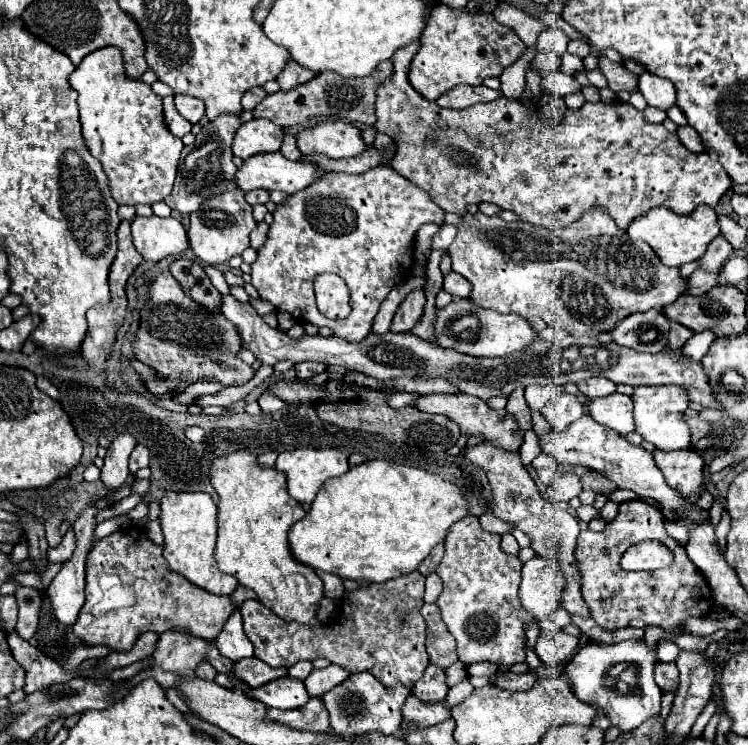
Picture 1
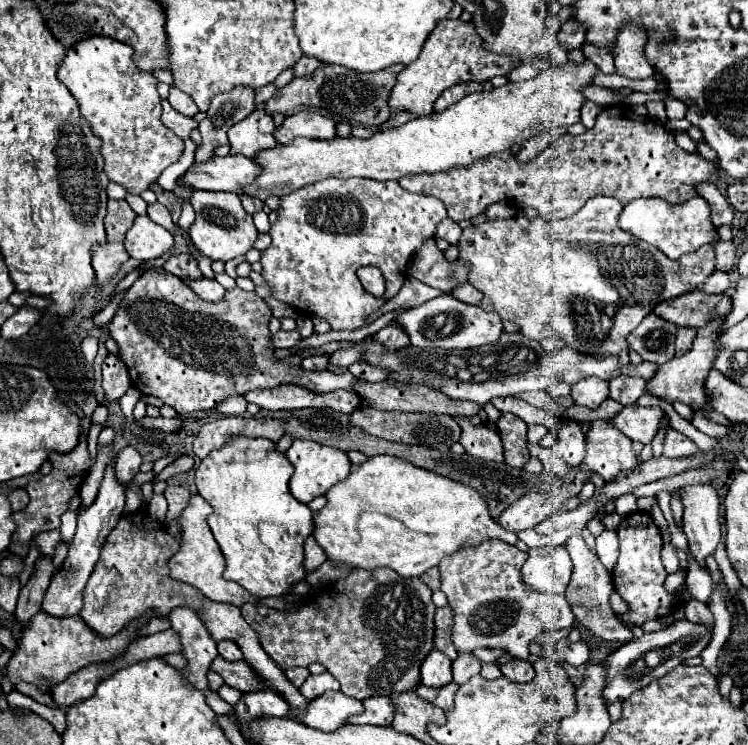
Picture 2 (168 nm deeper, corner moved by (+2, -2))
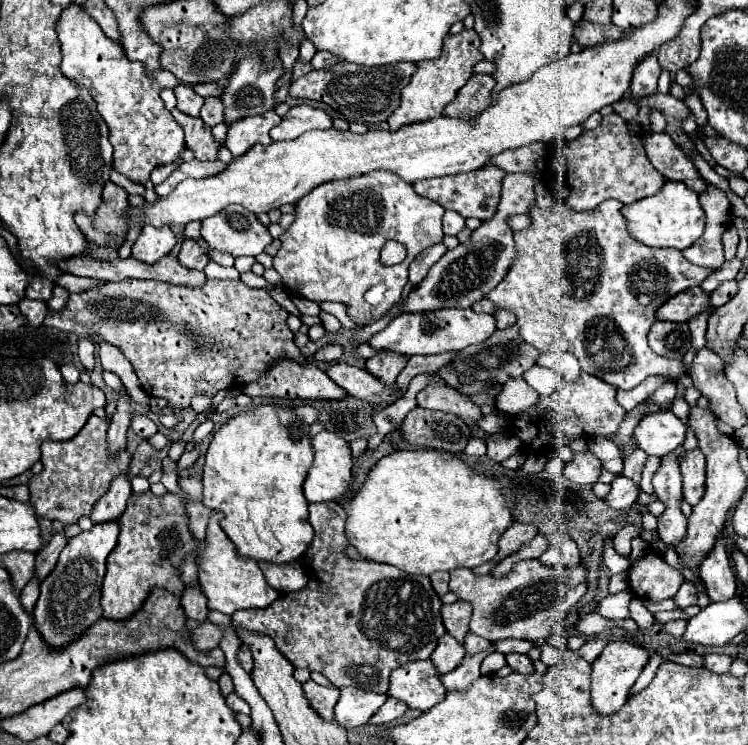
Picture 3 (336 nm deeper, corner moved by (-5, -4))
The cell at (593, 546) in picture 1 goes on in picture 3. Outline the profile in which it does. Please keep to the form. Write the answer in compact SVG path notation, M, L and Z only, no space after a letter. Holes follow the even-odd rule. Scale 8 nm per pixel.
M652 546L628 570L628 590L642 600L660 602L664 598L670 598L678 592L682 582L684 576L678 570L670 568Z

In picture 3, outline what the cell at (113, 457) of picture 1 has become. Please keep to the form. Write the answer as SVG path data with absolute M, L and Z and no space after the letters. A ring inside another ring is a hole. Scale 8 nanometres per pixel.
M108 520L104 524L94 524L92 530L82 532L68 540L62 550L56 568L50 576L40 584L40 598L34 608L34 624L38 632L50 646L60 646L70 640L76 640L102 616L100 606L100 588L106 572L106 558L114 550L118 542L120 526L116 520Z

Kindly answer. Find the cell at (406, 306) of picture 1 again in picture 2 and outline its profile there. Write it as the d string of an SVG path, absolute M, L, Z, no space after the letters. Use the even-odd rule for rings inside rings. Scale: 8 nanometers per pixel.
M395 322L385 326L383 330L379 330L375 334L375 342L383 342L383 346L387 346L387 350L401 350L401 348L409 346L407 334Z

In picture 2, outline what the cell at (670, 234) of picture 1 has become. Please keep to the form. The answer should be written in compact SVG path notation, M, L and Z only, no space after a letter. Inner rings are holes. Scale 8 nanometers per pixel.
M699 196L681 204L671 204L663 198L639 198L625 204L623 212L619 214L619 226L637 238L657 246L671 260L677 260L687 252L695 252L697 248L715 242L715 226L709 218L709 206Z

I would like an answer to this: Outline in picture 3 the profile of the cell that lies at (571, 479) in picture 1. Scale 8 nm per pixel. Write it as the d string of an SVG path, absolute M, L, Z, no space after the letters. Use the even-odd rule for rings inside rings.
M514 522L502 536L500 536L500 552L498 556L504 558L512 552L516 552L524 542L528 542L536 534L536 526L528 522Z

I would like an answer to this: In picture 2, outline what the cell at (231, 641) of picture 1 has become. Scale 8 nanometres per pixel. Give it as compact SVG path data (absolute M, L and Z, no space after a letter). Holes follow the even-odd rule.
M231 640L219 642L219 644L217 644L217 650L219 650L219 654L221 654L225 660L243 660L243 654L241 654L239 646L237 646L235 642L231 642Z

